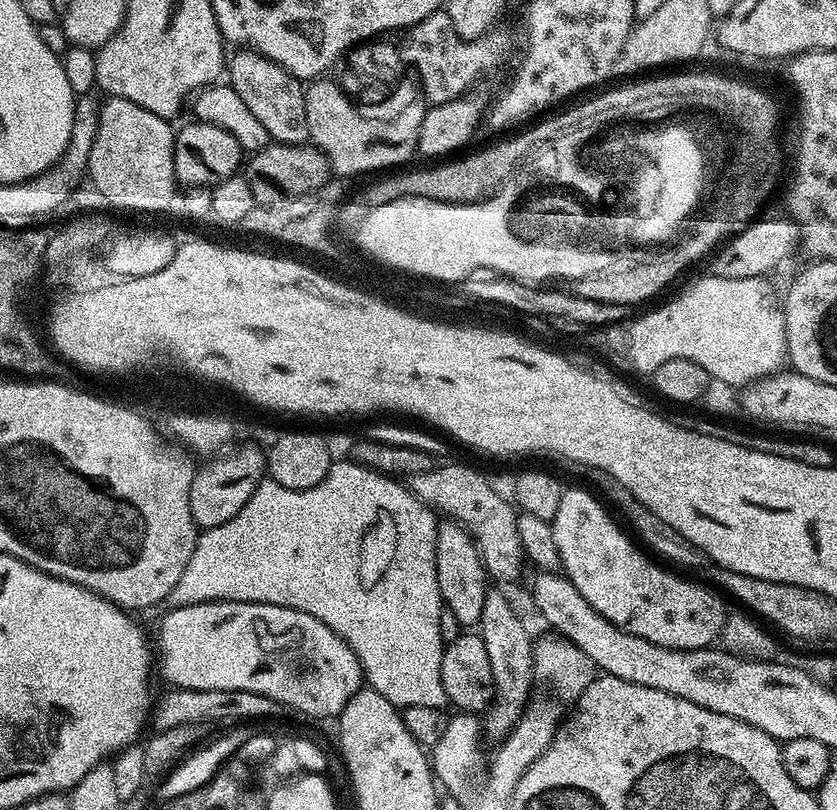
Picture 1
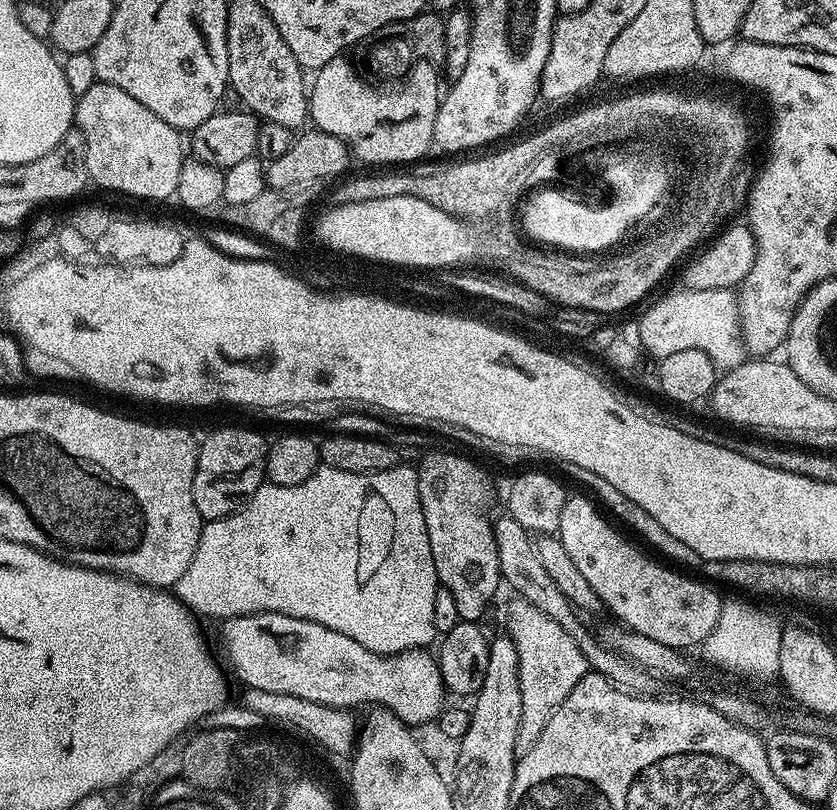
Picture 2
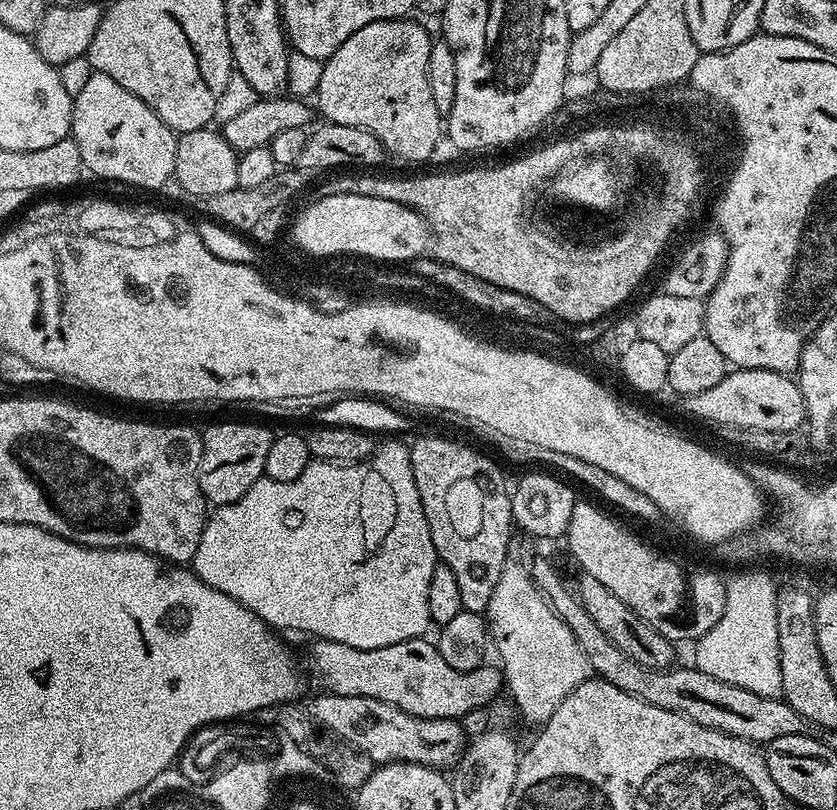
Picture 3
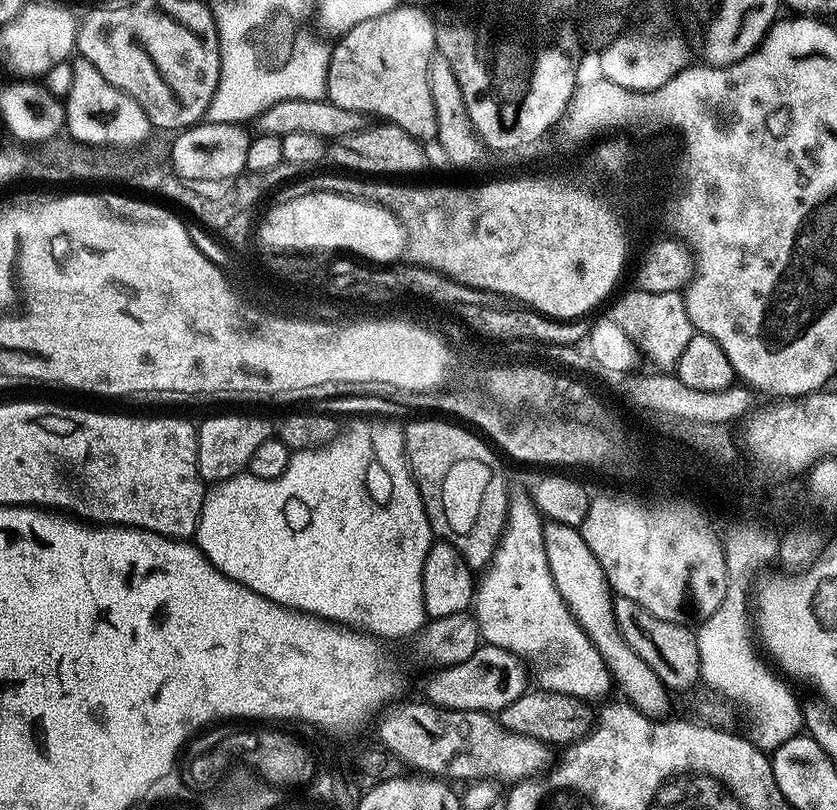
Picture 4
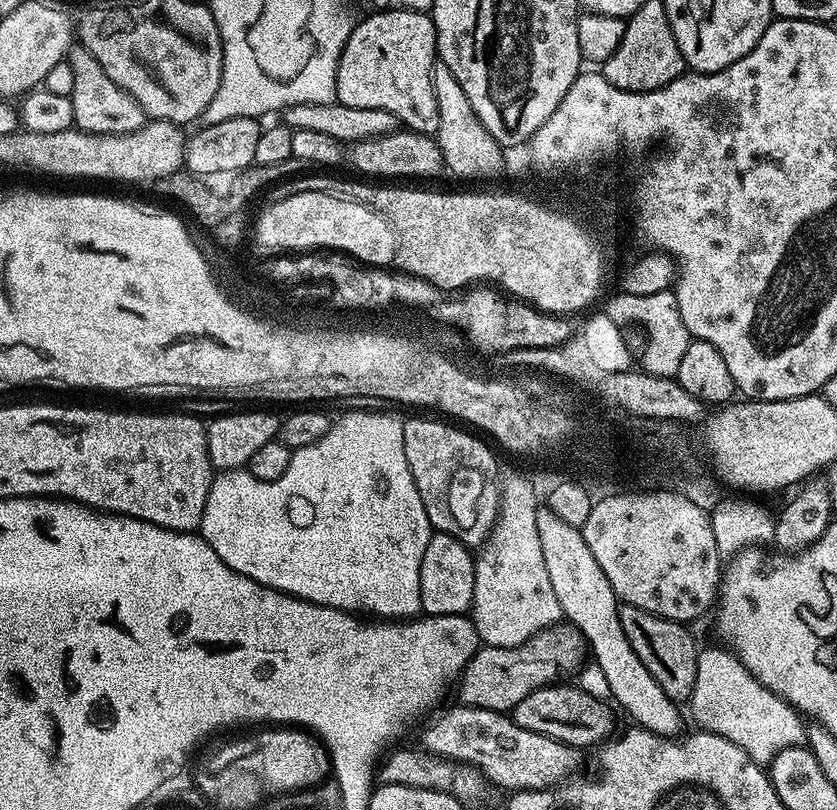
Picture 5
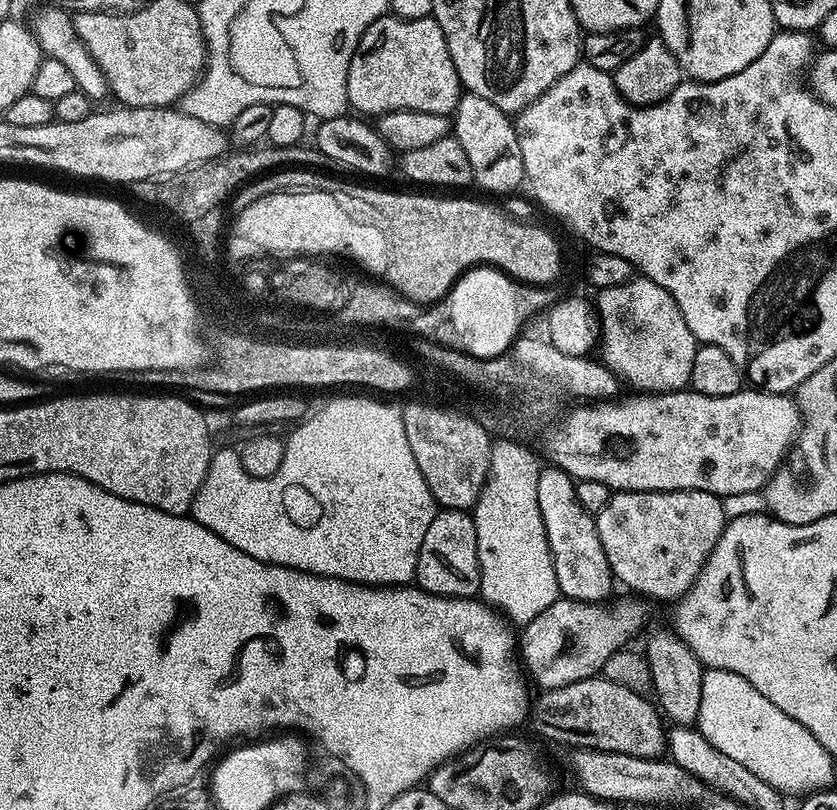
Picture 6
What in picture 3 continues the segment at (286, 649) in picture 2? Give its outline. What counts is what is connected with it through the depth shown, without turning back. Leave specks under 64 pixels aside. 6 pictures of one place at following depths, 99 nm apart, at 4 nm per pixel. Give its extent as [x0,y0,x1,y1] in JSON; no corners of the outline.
[312,638,502,720]

